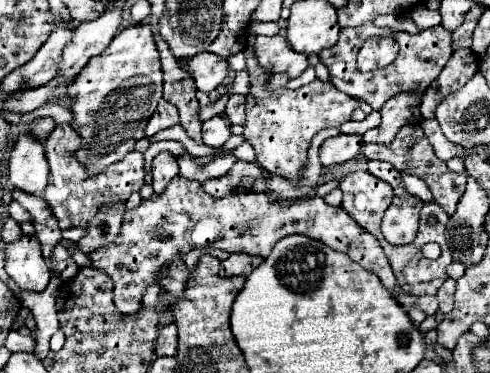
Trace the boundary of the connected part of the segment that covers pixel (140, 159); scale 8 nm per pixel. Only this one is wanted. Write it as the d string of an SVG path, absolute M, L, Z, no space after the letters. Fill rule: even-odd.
M68 123L56 125L44 143L46 159L50 165L48 189L44 193L44 199L52 207L60 229L68 229L74 225L86 225L98 213L98 207L104 201L112 197L128 199L134 191L140 191L140 187L144 185L144 155L142 153L132 151L122 161L110 165L104 173L88 175L84 167L76 161L78 147L80 147L80 137Z

